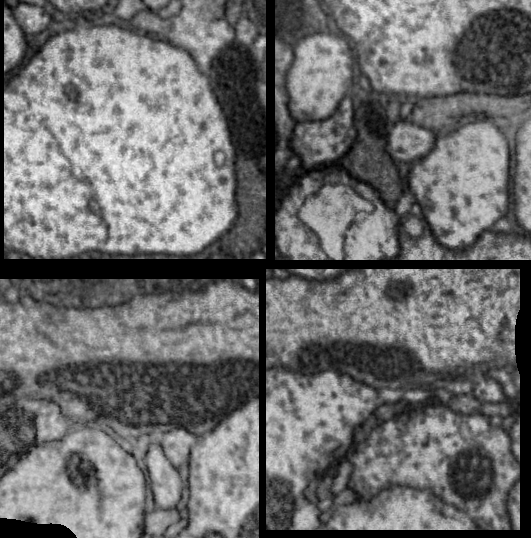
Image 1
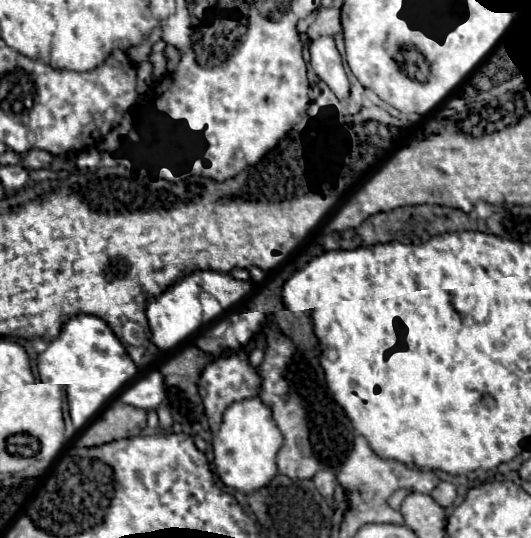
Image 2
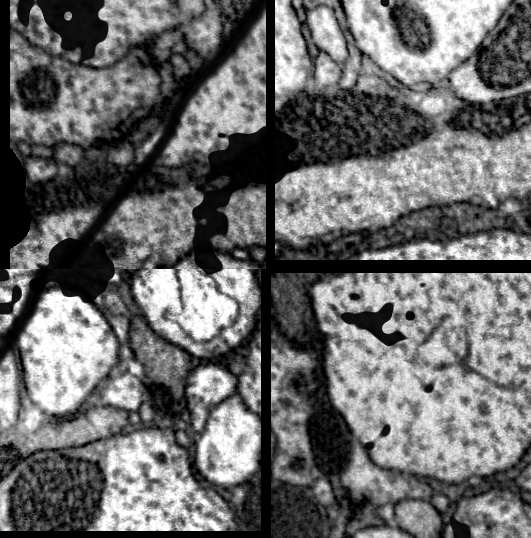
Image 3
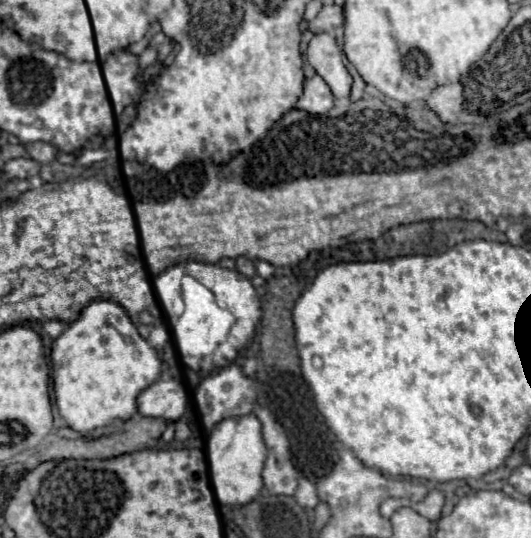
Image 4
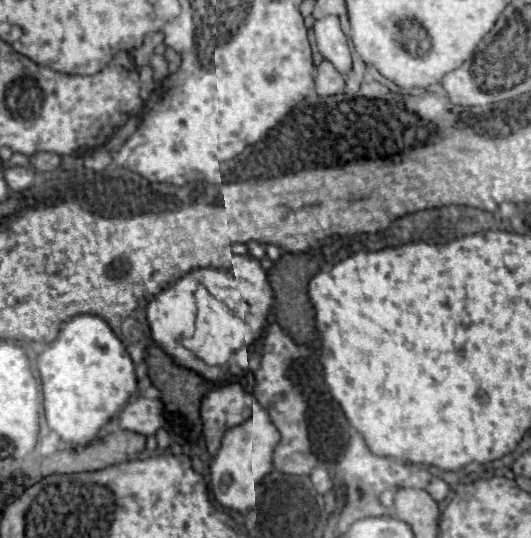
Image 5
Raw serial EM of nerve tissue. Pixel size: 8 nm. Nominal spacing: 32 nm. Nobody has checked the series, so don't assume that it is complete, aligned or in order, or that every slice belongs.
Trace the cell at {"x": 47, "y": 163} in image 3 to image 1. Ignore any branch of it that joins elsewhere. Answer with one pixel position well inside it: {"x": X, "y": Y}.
{"x": 488, "y": 389}

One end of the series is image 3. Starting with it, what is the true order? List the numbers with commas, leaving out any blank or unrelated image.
3, 5, 2, 1, 4

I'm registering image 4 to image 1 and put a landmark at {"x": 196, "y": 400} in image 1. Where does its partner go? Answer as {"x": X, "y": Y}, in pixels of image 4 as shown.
{"x": 303, "y": 143}

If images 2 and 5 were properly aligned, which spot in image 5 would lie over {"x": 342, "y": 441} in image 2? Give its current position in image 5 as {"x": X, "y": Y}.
{"x": 338, "y": 439}

